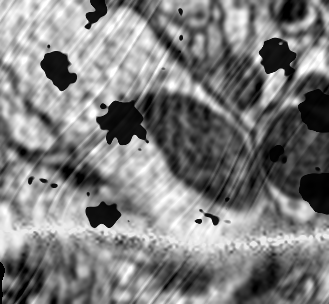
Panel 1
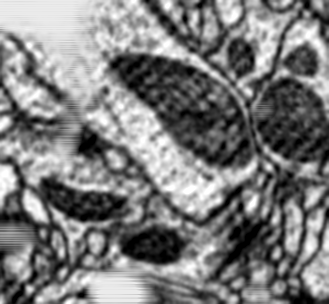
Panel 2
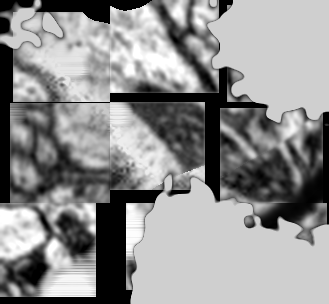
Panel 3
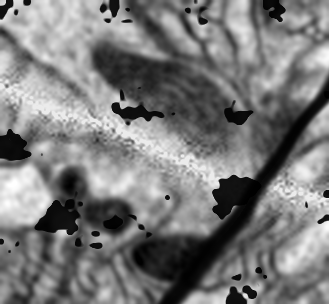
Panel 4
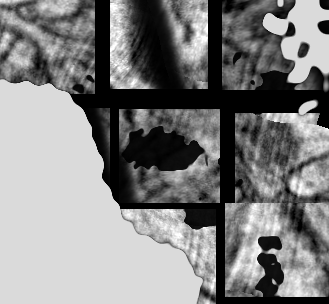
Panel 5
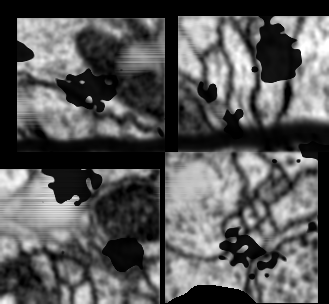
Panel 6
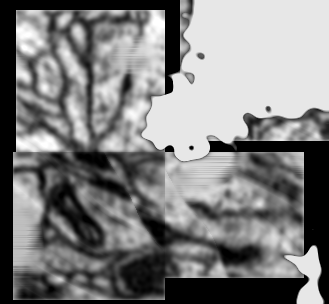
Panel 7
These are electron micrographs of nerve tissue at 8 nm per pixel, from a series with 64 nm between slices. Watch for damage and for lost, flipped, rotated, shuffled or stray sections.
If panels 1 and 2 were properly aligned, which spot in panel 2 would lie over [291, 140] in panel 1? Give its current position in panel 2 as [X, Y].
[283, 108]

